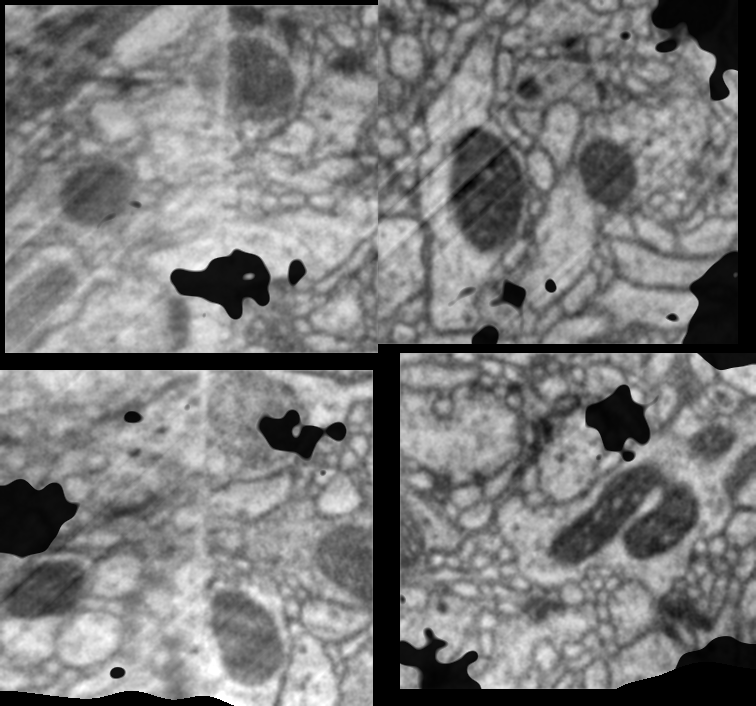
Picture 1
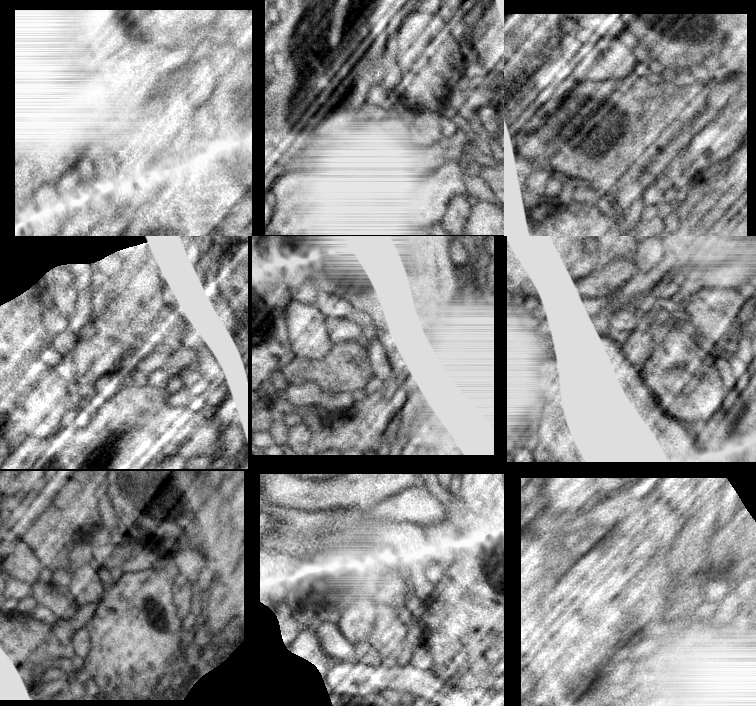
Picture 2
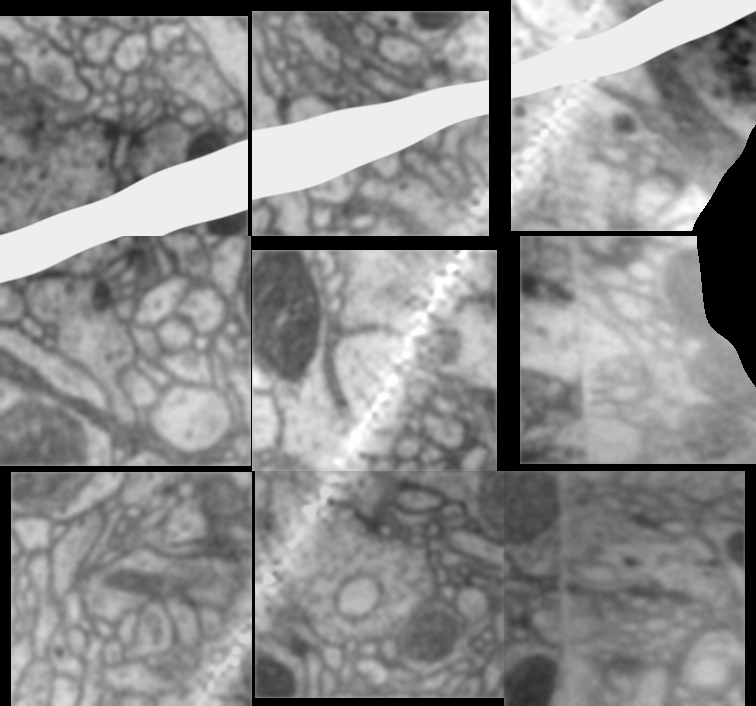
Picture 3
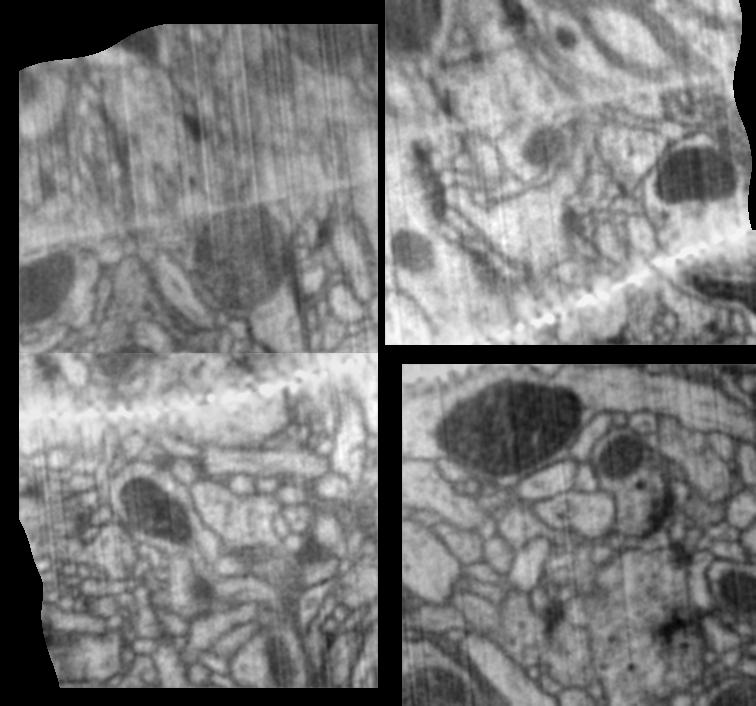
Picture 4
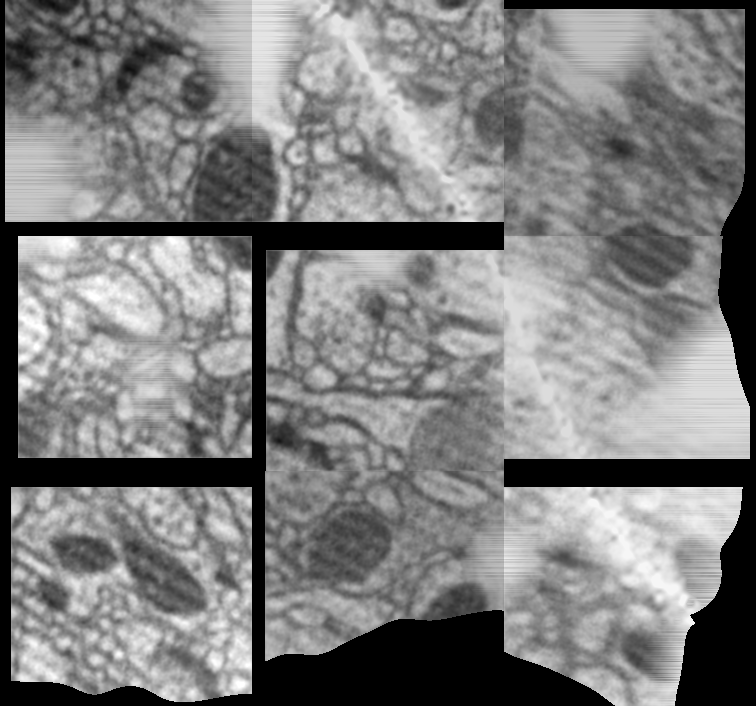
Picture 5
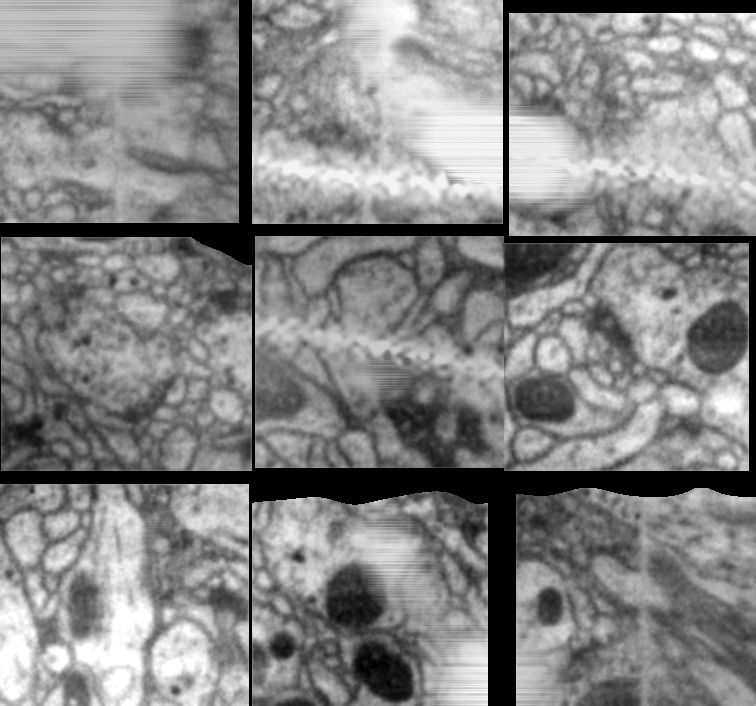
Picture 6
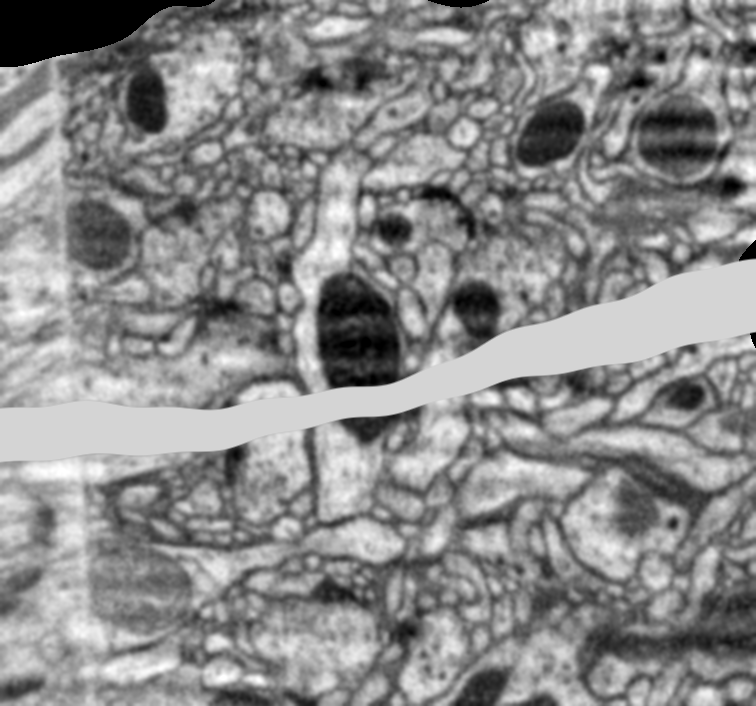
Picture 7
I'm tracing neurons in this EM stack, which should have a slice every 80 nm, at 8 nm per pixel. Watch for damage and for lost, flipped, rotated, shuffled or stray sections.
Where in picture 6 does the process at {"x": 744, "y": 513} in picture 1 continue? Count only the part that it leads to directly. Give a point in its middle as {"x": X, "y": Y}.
{"x": 355, "y": 444}

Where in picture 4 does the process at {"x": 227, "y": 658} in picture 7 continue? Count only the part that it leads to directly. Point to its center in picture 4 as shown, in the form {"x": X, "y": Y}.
{"x": 148, "y": 335}

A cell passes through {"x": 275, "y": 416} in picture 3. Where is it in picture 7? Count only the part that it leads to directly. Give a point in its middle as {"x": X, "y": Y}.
{"x": 498, "y": 286}

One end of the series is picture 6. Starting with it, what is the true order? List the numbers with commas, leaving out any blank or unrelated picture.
6, 2, 1, 7, 5, 4, 3

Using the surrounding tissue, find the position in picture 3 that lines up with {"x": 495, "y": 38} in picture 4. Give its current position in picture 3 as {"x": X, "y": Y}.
{"x": 645, "y": 199}

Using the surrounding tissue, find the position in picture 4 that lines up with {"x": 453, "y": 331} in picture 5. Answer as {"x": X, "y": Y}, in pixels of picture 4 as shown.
{"x": 358, "y": 255}

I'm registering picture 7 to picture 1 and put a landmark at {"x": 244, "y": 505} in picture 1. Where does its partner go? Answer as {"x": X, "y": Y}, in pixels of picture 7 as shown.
{"x": 133, "y": 674}

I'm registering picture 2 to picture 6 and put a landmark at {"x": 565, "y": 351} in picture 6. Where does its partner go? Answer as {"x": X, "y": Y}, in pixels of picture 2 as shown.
{"x": 369, "y": 621}

